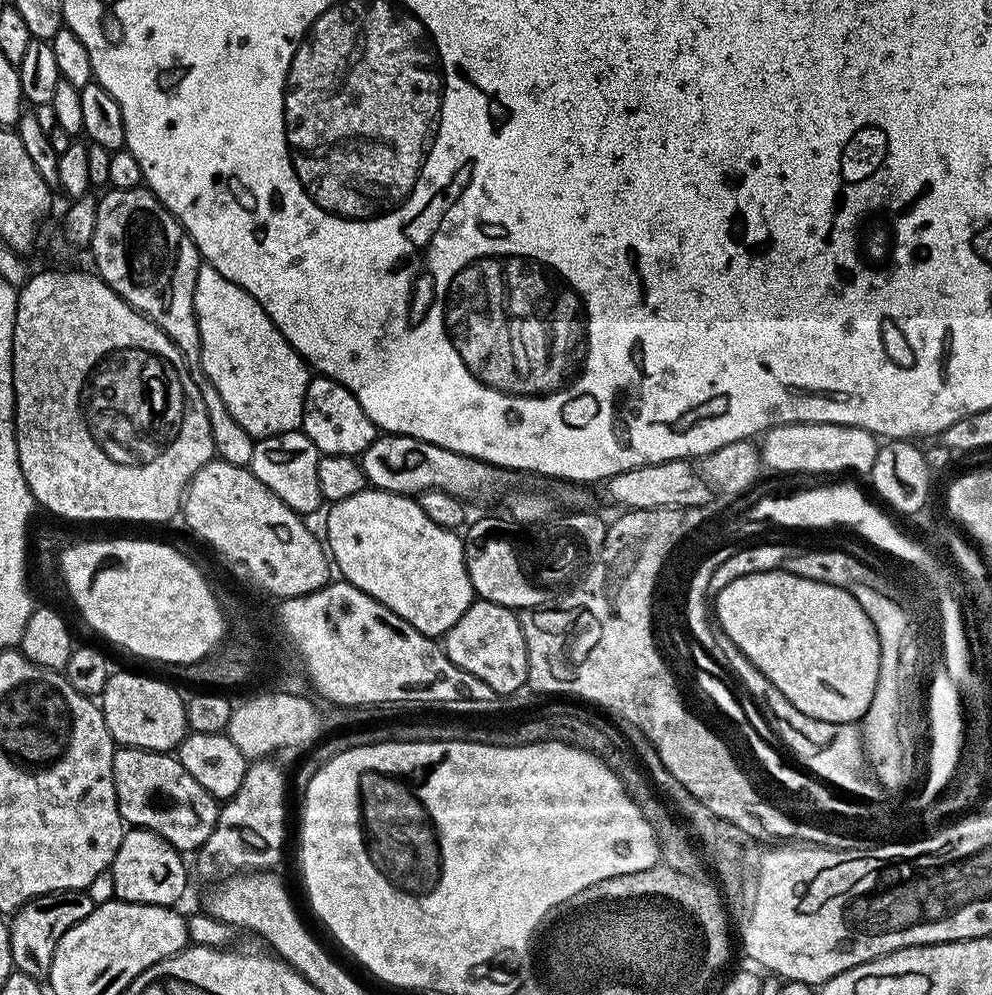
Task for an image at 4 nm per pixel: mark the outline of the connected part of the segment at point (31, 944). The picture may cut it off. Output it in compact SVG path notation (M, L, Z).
M84 890L51 892L45 896L25 900L19 908L11 913L10 939L15 971L25 972L27 976L37 978L47 977L62 934L66 934L66 930L73 928L80 920L85 920L92 912L94 900L91 900L88 895L89 893Z

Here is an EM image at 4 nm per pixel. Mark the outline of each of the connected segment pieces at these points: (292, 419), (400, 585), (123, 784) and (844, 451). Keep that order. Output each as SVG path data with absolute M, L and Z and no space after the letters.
M201 266L194 286L194 310L200 331L202 370L222 394L226 410L253 441L297 431L302 425L310 369L286 342L259 302L242 286Z
M365 490L354 494L354 498L335 501L327 512L326 548L335 567L336 564L340 567L339 575L348 583L398 614L398 618L414 626L414 630L418 630L423 636L443 637L450 626L454 626L454 622L458 622L458 618L466 614L466 610L472 605L474 591L464 561L465 541L461 538L459 540L453 529L443 528L432 522L413 497Z
M117 747L114 786L125 825L157 832L181 854L203 849L216 828L218 801L181 766L175 755L145 748Z
M782 424L775 428L768 429L763 433L762 441L762 455L763 463L768 468L772 467L776 472L864 472L864 474L871 473L872 467L875 466L877 460L878 440L871 432L864 428L852 428L848 424Z

